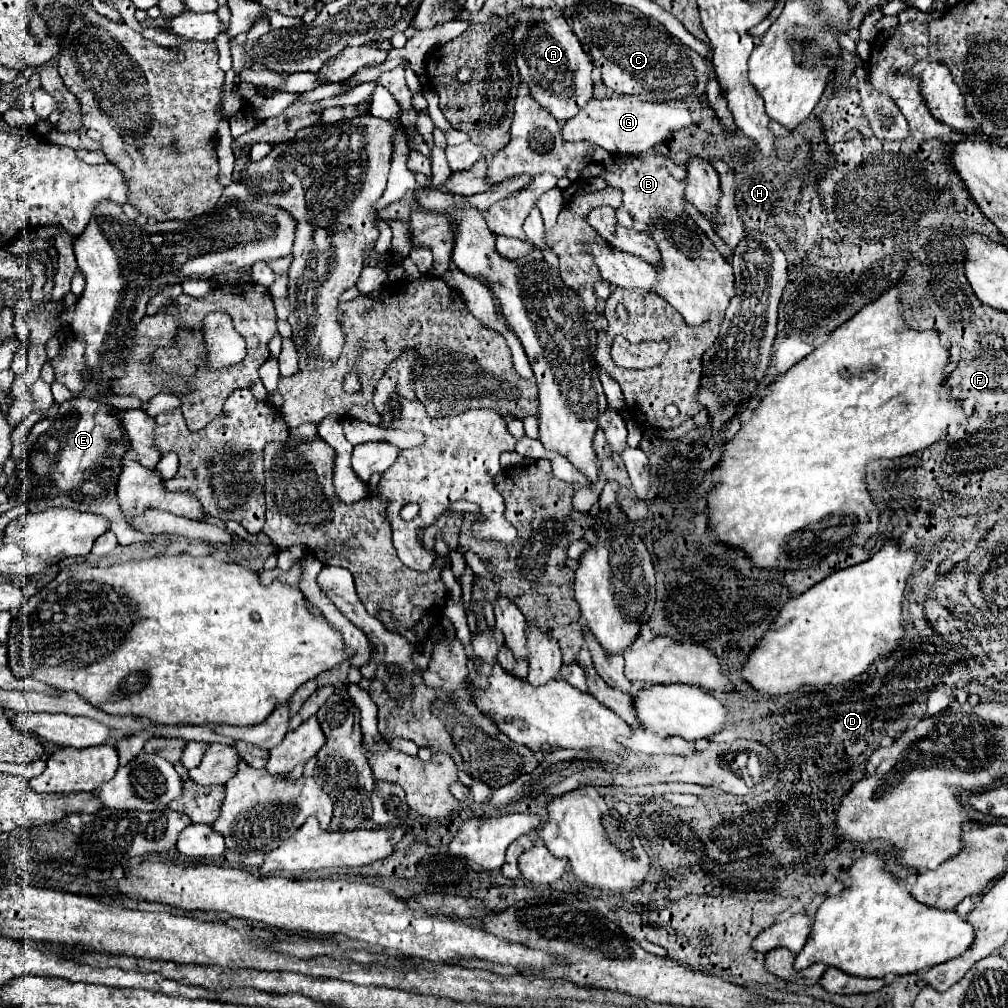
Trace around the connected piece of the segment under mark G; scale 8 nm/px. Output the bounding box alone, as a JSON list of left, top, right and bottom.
[561,99,695,153]

